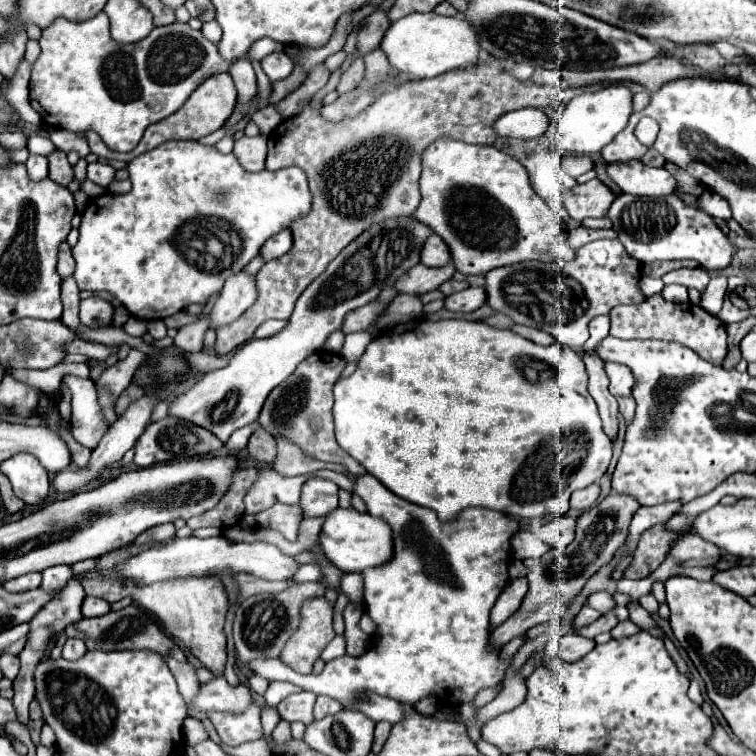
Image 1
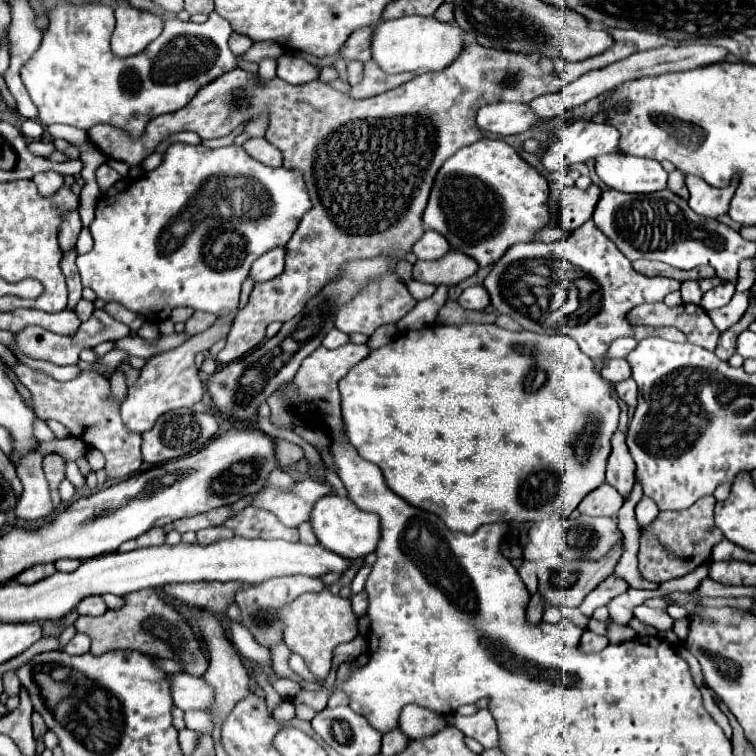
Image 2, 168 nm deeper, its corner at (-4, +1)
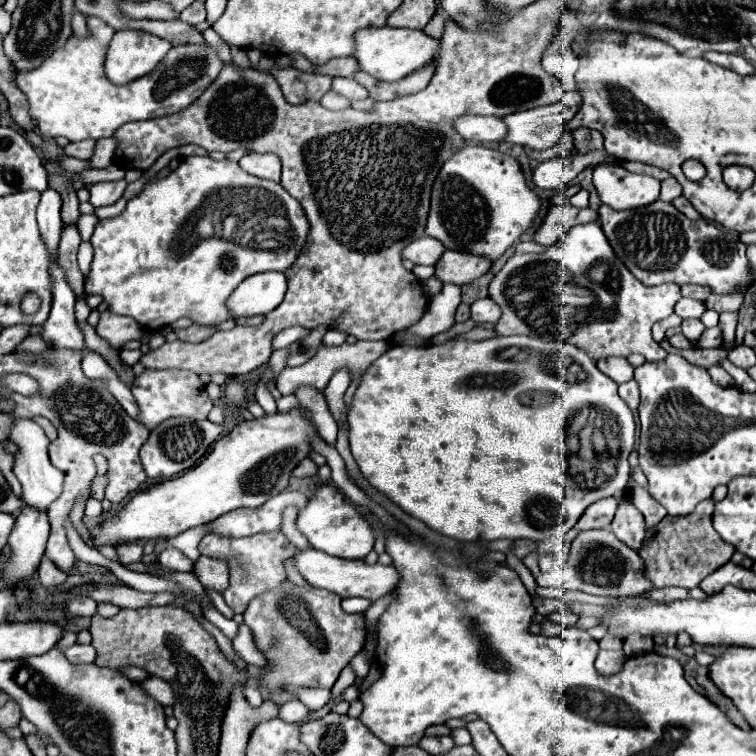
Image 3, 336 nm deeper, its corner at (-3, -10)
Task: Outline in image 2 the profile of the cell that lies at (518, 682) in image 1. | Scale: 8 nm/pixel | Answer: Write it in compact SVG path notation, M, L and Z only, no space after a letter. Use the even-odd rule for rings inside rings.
M479 709L475 715L447 715L447 723L461 729L467 737L477 739L485 749L499 749L499 731L489 709Z

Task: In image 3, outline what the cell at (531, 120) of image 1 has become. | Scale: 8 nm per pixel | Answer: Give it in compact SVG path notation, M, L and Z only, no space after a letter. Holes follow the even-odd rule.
M464 116L454 122L454 128L464 140L474 142L502 142L508 134L508 128L502 118L496 116Z

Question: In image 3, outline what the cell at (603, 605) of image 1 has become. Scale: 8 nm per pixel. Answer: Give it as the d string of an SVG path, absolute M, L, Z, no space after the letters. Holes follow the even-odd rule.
M630 634L624 640L624 652L626 656L638 656L638 652L652 652L654 640L650 636L640 636L640 634Z

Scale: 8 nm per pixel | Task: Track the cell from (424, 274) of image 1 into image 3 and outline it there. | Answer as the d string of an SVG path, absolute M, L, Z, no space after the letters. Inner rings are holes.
M446 250L444 256L436 262L436 272L434 276L442 282L442 284L456 284L456 286L464 286L476 278L480 278L482 274L486 274L490 268L490 262L478 256L468 256L466 252L452 252Z

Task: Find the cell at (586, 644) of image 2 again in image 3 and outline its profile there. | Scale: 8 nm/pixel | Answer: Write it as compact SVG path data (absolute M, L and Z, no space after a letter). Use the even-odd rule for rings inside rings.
M600 650L598 652L598 658L596 658L596 668L602 672L602 674L612 674L612 672L618 672L624 664L626 656L624 652L612 652L612 650Z

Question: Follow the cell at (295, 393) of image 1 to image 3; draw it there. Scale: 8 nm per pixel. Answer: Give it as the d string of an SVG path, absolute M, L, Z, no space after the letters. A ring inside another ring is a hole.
M358 340L356 344L340 344L340 346L336 346L336 348L320 346L320 352L318 352L312 360L308 360L306 364L296 366L296 368L284 368L284 370L280 372L280 376L276 378L276 388L278 388L282 394L294 394L300 386L312 386L312 388L316 388L316 390L324 390L326 384L328 384L328 380L332 378L332 374L334 374L336 370L342 370L342 368L348 368L352 380L356 380L356 378L360 378L360 376L370 368L370 364L372 364L376 358L380 358L388 348L390 348L388 342L362 342L362 340Z

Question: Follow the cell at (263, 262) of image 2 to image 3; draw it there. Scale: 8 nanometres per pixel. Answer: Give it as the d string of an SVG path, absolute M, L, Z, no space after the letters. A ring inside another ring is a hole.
M260 272L248 276L228 298L234 318L266 314L276 308L286 294L286 276L282 272Z

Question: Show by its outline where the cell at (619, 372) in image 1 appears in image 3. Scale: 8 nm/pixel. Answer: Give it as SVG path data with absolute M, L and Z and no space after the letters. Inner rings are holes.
M608 358L608 360L598 360L596 366L600 372L604 372L608 378L612 378L616 384L624 384L634 378L634 368L628 364L626 358Z

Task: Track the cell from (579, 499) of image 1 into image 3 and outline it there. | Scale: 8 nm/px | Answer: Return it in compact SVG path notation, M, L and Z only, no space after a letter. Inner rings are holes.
M604 498L592 504L584 516L576 522L576 530L592 530L592 528L608 528L612 522L612 516L616 512L616 498Z

